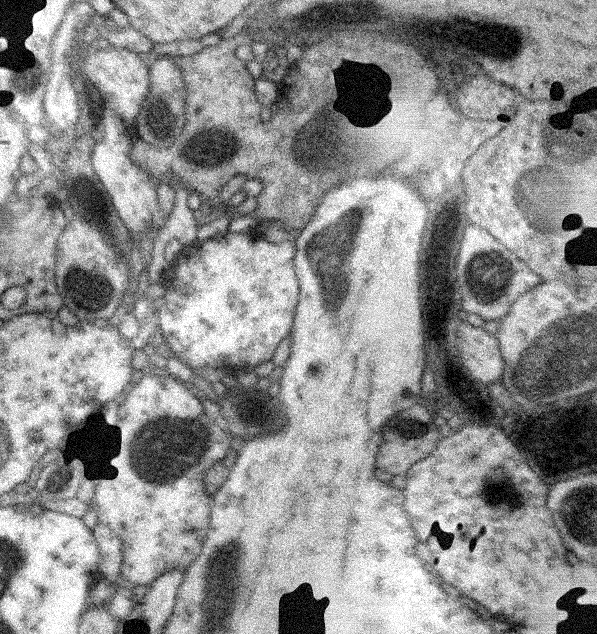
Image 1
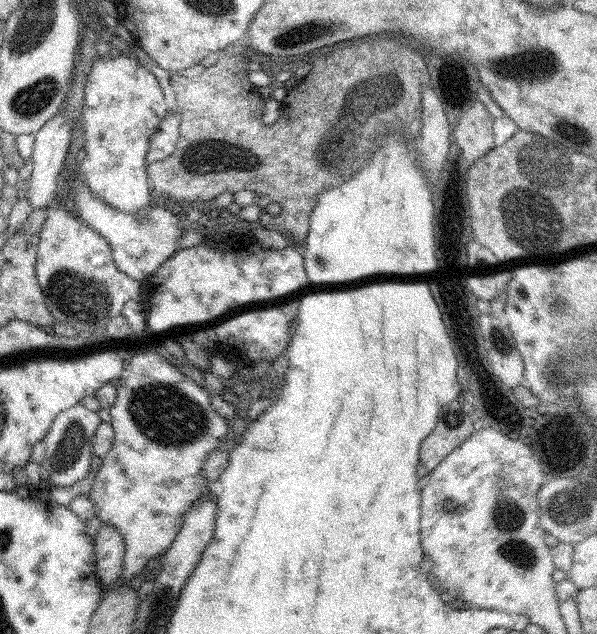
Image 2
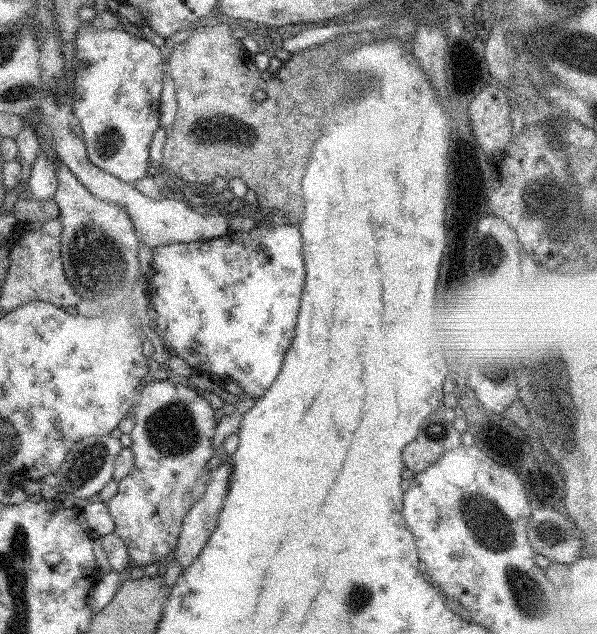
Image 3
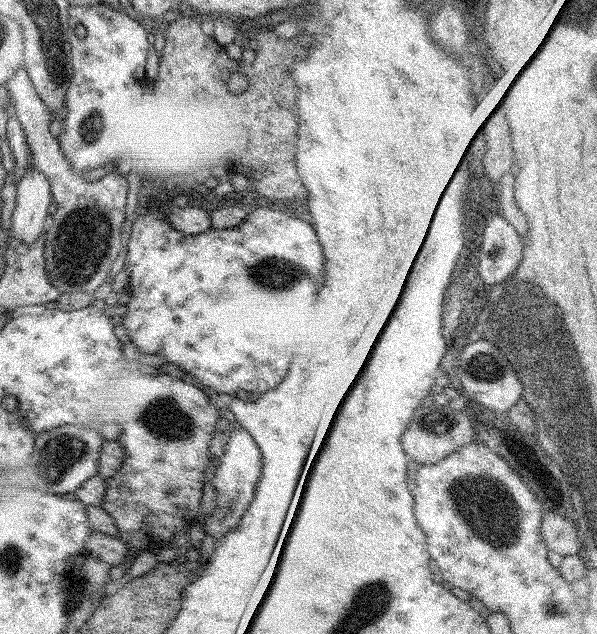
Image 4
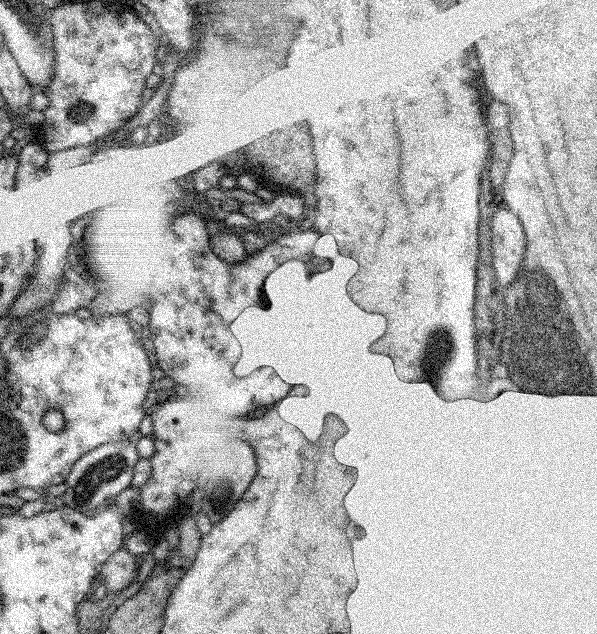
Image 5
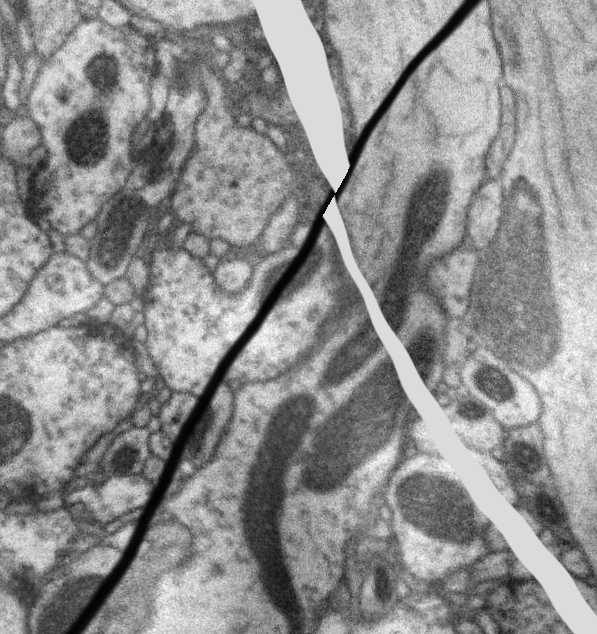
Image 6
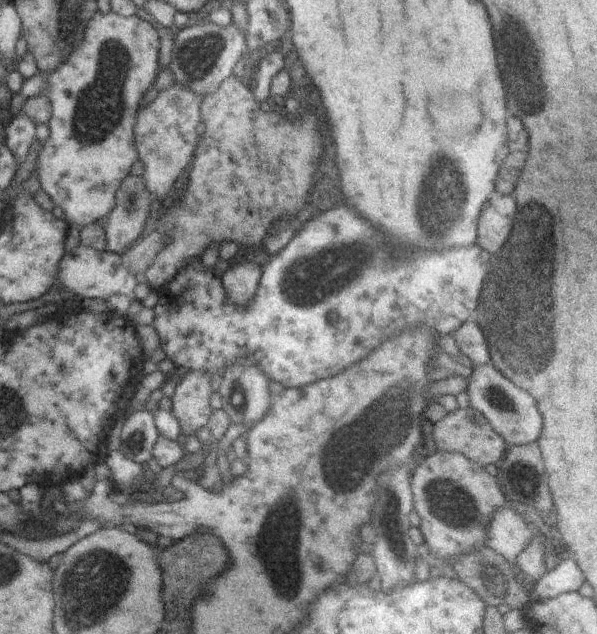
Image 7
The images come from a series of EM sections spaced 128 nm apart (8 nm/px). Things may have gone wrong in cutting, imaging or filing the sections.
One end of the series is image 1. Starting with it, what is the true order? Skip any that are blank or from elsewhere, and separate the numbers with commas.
1, 2, 3, 4, 5, 6, 7

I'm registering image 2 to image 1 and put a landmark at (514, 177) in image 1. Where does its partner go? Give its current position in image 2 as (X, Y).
(501, 196)

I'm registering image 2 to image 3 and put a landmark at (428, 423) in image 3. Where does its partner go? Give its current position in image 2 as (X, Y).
(454, 412)

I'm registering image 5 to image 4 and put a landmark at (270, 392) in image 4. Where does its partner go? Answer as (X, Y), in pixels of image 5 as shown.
(273, 405)

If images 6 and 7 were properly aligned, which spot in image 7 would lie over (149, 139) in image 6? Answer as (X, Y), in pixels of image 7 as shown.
(157, 124)

